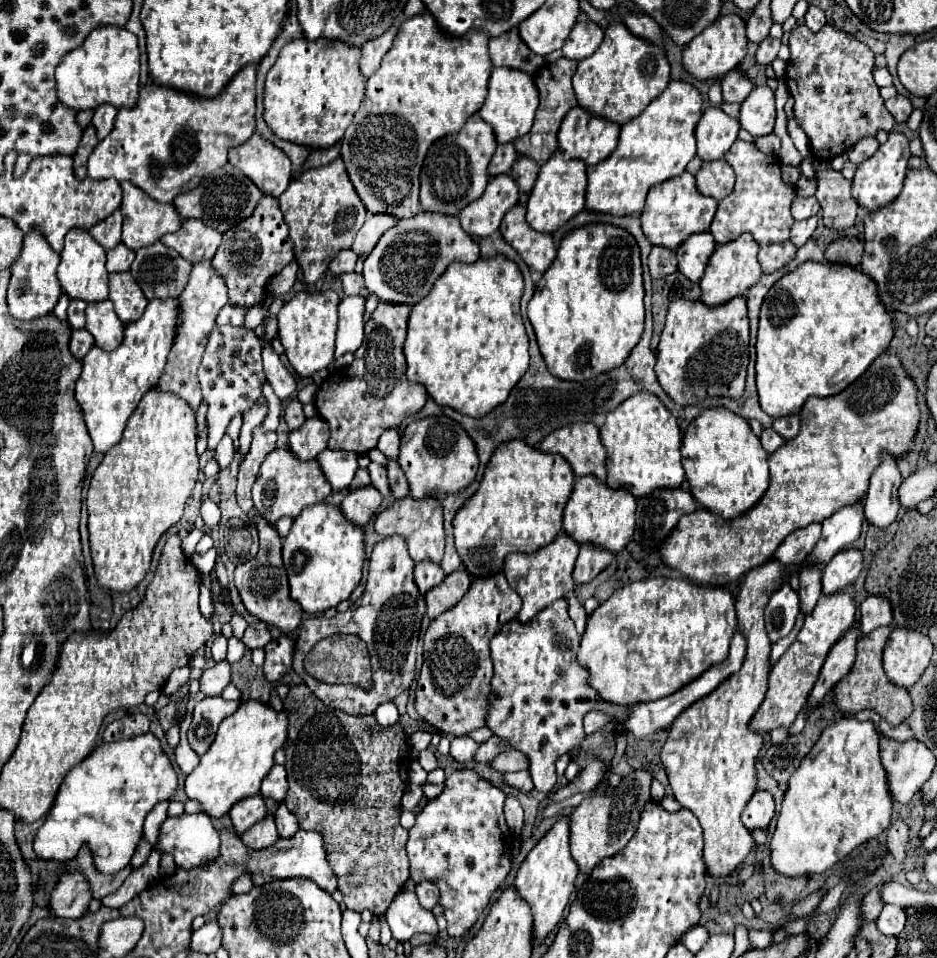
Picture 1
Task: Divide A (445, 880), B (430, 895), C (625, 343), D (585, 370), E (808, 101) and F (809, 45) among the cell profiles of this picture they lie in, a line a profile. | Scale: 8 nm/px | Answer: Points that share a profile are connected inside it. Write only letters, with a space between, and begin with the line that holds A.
A
B
C D
E F

